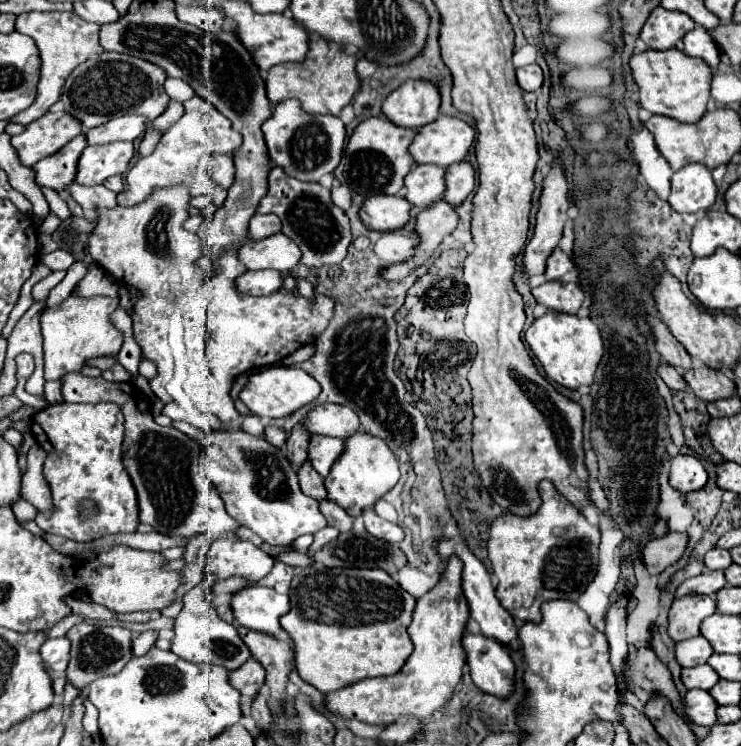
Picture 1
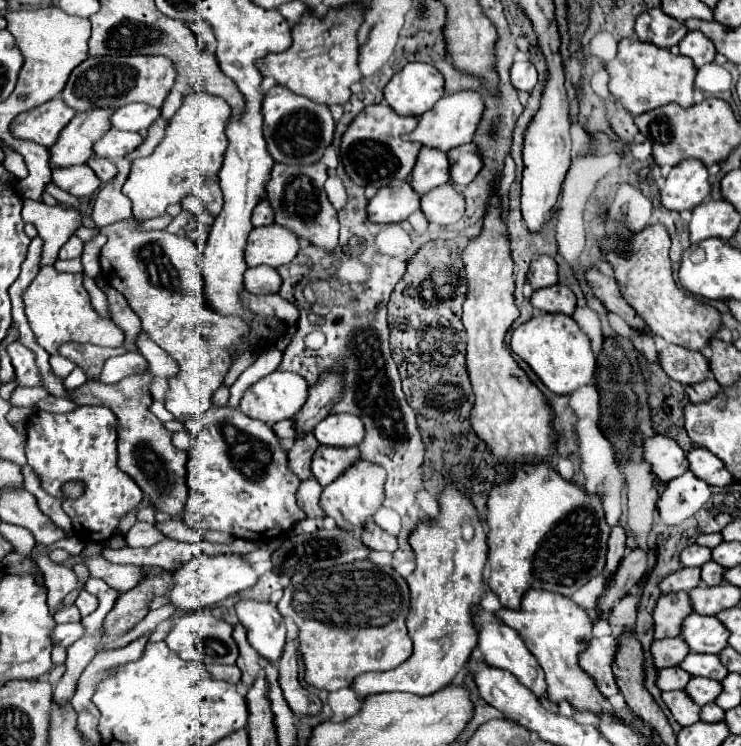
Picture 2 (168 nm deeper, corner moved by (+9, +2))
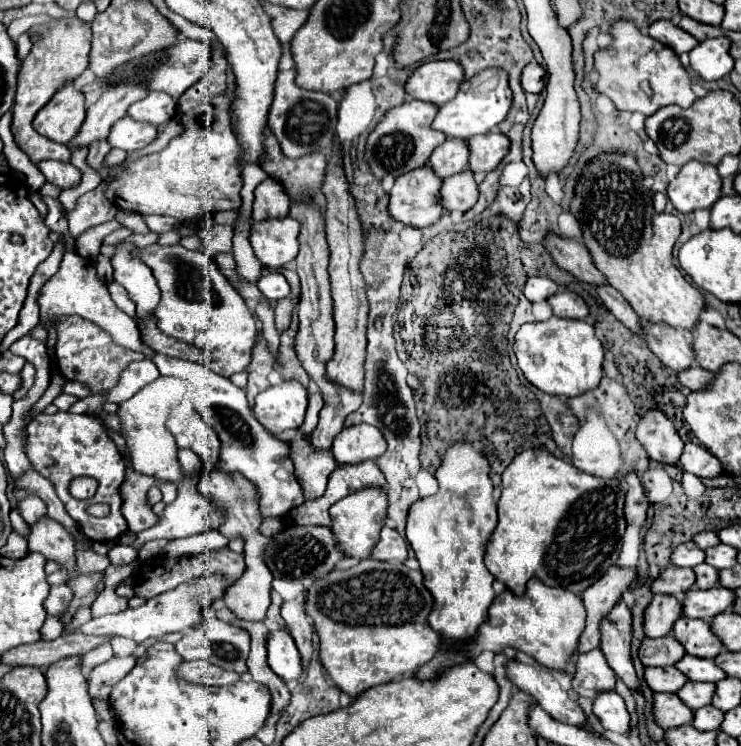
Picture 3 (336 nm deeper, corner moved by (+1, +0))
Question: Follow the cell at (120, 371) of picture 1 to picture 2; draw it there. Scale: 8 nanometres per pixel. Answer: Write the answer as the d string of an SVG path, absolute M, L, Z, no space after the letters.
M128 352L122 356L108 358L104 364L104 370L100 374L100 382L104 384L118 384L120 380L142 374L148 368L148 360L138 352Z

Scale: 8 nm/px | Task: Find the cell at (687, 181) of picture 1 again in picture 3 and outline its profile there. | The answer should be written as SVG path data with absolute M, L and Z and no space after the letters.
M688 162L668 186L668 198L682 214L710 208L722 190L722 178L712 164Z

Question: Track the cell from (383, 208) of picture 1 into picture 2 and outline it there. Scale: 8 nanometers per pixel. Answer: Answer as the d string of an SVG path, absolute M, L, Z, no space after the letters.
M406 180L380 188L378 194L368 202L370 220L378 224L402 222L416 210L420 210L420 196Z

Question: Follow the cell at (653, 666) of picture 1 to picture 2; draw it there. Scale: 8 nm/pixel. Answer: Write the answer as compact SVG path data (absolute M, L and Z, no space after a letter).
M602 636L602 638L592 638L588 642L588 648L584 652L580 652L580 656L578 656L580 668L590 678L594 678L598 690L606 698L618 694L618 686L616 686L616 680L614 680L614 674L610 668L612 660L614 660L614 652L616 652L616 638Z

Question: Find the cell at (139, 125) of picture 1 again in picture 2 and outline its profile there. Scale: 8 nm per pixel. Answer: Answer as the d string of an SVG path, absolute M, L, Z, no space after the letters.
M132 102L116 110L112 118L112 126L118 130L142 132L142 130L148 130L158 116L160 116L158 108L144 102Z

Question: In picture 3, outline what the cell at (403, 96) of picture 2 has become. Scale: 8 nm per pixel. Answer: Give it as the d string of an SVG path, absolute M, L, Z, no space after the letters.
M432 60L418 66L408 76L404 92L414 100L442 106L456 96L460 80L464 80L464 72L458 62Z

